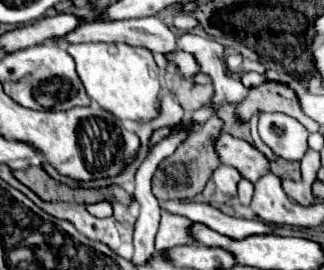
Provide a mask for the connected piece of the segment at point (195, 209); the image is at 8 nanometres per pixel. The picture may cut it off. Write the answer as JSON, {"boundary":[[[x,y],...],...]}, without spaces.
{"boundary":[[[164,200],[160,202],[160,208],[170,212],[170,214],[180,214],[190,218],[192,222],[206,224],[208,228],[232,238],[232,240],[244,240],[248,236],[264,236],[272,234],[272,226],[262,222],[262,220],[246,220],[246,218],[232,218],[222,214],[220,210],[200,204],[200,202],[190,202],[190,200]]]}

